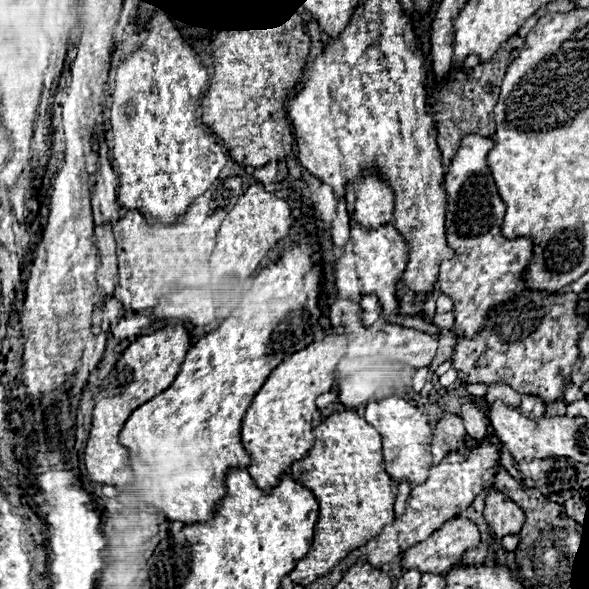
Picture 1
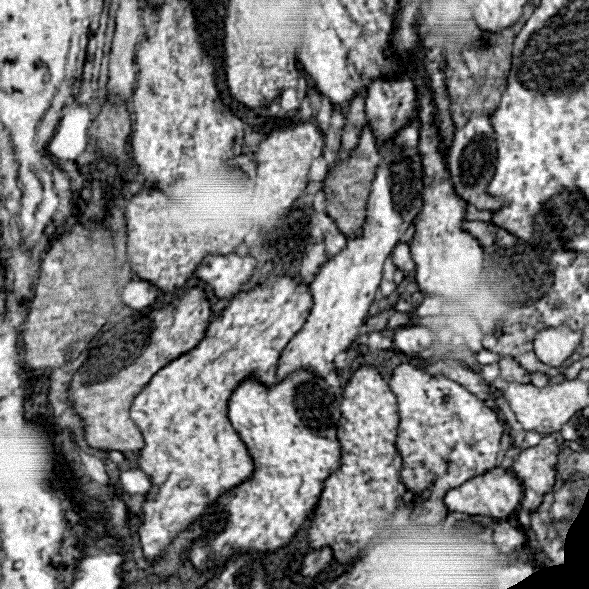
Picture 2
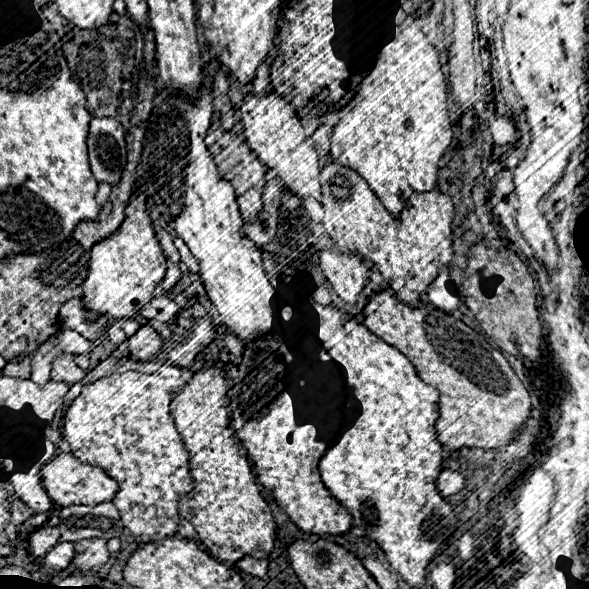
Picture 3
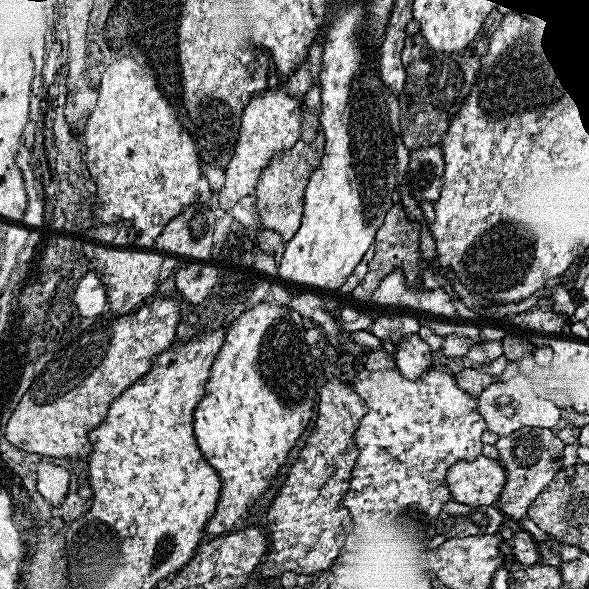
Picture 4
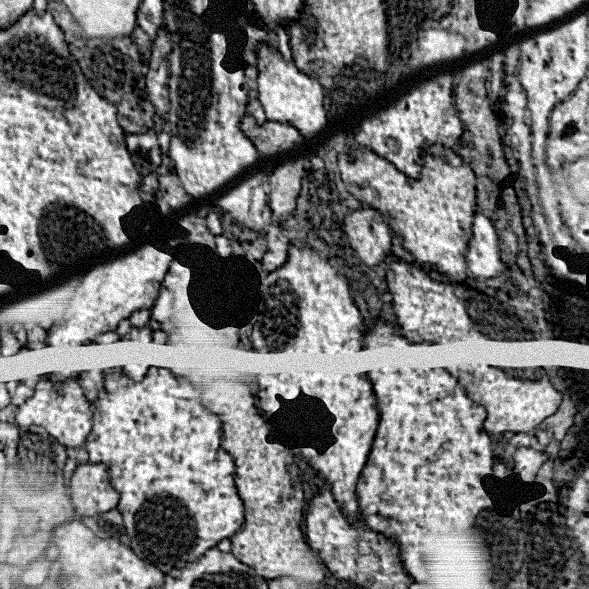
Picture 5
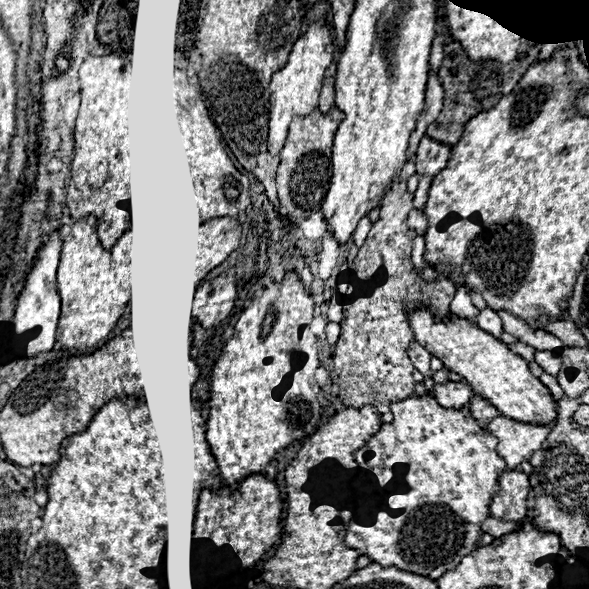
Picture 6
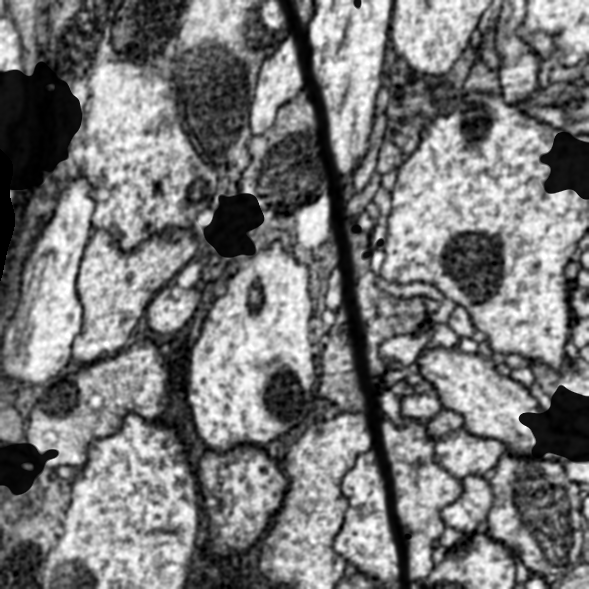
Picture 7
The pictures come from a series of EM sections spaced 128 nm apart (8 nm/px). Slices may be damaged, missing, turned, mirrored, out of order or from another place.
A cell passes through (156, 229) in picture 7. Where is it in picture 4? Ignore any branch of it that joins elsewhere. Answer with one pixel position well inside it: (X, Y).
(146, 167)

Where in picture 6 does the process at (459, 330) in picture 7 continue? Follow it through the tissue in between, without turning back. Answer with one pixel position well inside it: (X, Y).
(488, 321)

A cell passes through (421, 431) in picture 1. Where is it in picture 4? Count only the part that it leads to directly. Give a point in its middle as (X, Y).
(414, 430)

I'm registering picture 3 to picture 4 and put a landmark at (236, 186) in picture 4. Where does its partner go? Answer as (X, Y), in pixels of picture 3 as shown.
(308, 162)

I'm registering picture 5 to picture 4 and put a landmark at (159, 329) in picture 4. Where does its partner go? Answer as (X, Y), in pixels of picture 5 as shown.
(395, 285)

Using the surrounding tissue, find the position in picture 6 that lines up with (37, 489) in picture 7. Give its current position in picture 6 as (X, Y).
(3, 492)

